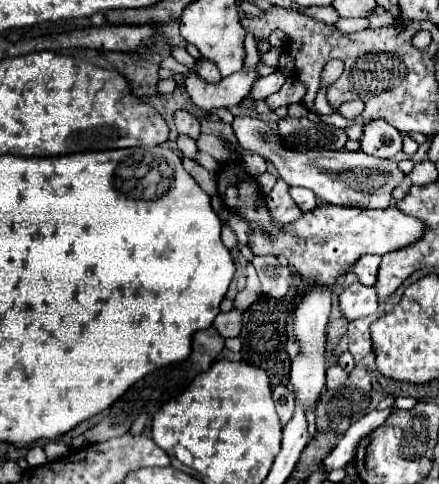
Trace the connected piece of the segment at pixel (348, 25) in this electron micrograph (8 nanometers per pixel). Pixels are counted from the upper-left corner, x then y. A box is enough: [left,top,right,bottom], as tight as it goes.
[336,19,370,33]

